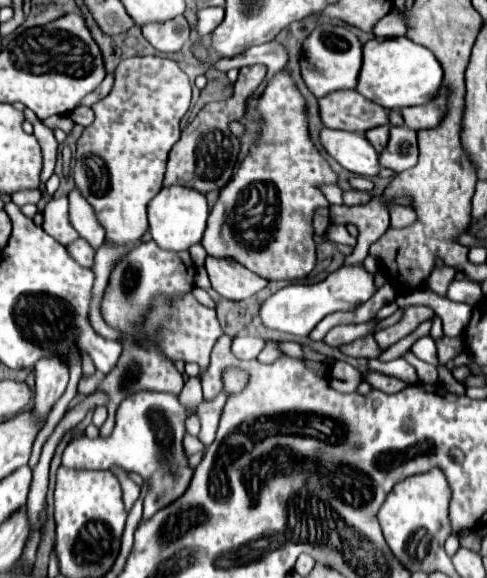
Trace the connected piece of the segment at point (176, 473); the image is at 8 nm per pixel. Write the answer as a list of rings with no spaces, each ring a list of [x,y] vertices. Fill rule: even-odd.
[[[141,390],[127,396],[117,408],[117,424],[109,438],[87,438],[85,432],[75,432],[73,440],[61,458],[61,466],[75,470],[109,470],[119,464],[127,472],[137,472],[149,482],[149,492],[145,496],[145,510],[141,522],[149,520],[157,510],[165,508],[177,500],[191,482],[193,470],[187,466],[187,454],[183,450],[187,412],[177,396],[165,392]]]

